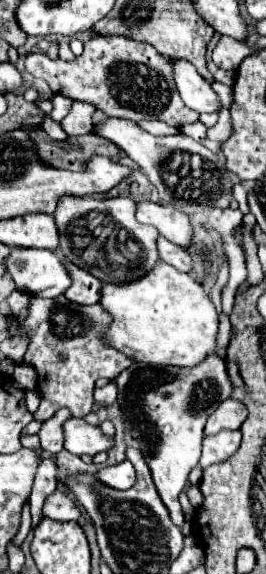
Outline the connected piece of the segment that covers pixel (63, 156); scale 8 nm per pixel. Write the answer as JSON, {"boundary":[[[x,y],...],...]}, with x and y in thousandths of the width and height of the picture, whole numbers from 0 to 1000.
{"boundary":[[[147,223],[124,226],[109,240],[124,244],[147,279],[229,296],[305,296],[305,289],[327,289],[357,268],[402,272],[417,279],[432,279],[447,268],[447,258],[425,254],[425,247],[357,233],[259,237],[237,247],[207,247]]]}

